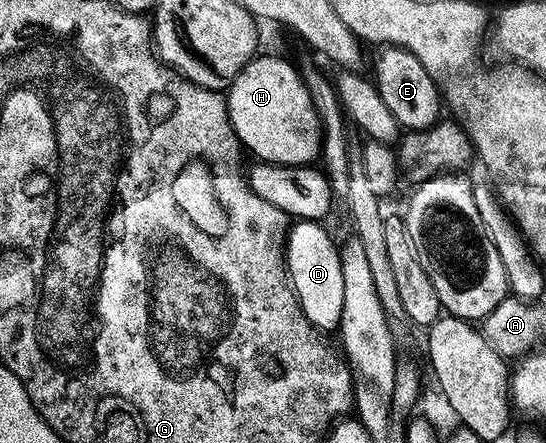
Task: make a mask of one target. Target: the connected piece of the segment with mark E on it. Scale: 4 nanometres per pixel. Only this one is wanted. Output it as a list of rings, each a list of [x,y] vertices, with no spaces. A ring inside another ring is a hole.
[[[389,45],[380,48],[378,52],[379,54],[375,57],[373,82],[376,91],[380,93],[381,99],[385,101],[386,107],[389,107],[389,111],[392,112],[398,124],[410,131],[412,129],[427,129],[440,120],[439,97],[441,101],[441,93],[437,88],[436,80],[431,76],[431,72],[423,66],[421,59],[417,59],[409,50],[402,49],[399,45]]]

